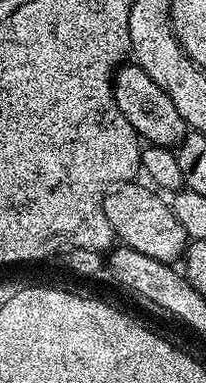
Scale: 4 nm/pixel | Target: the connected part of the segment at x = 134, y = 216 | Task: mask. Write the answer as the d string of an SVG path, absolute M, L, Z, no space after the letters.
M123 183L106 194L102 206L114 236L125 248L140 251L140 255L148 255L148 259L177 262L177 257L179 260L185 254L188 244L184 227L180 219L176 219L171 202L161 192L155 191L149 184L138 184Z

